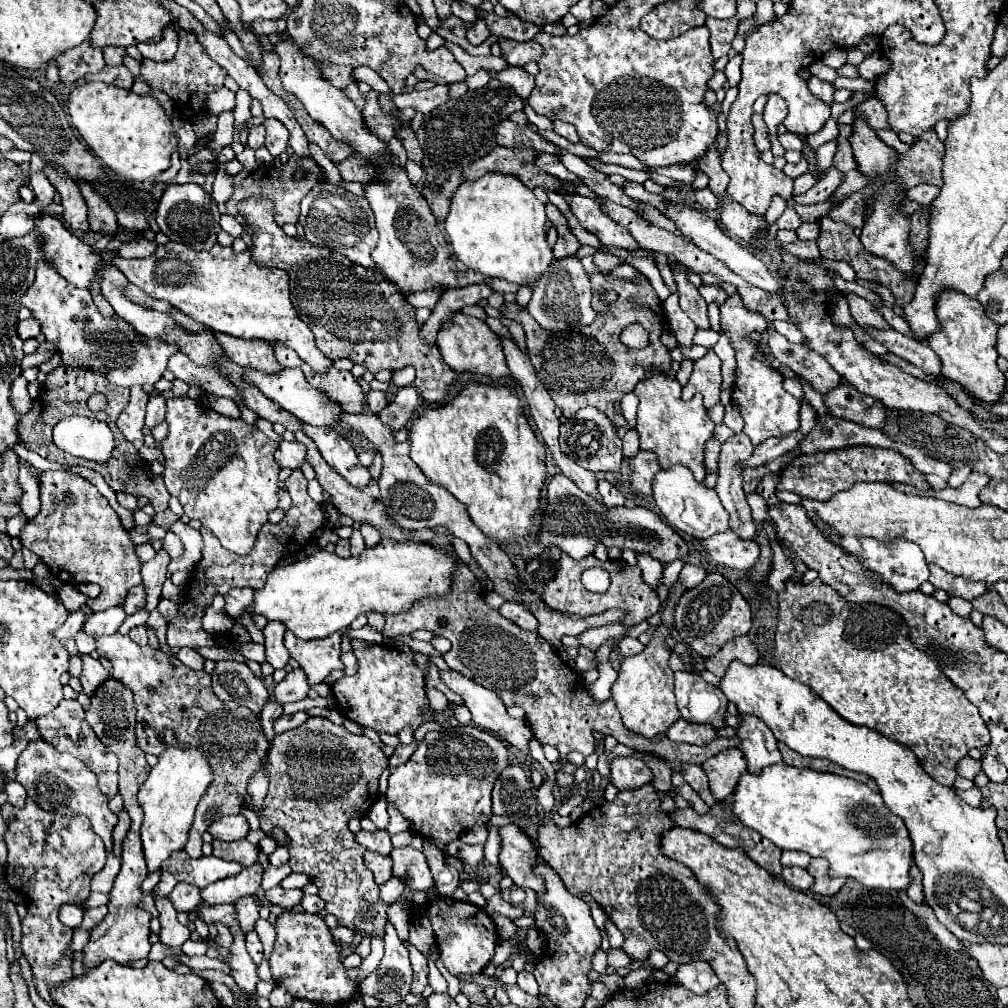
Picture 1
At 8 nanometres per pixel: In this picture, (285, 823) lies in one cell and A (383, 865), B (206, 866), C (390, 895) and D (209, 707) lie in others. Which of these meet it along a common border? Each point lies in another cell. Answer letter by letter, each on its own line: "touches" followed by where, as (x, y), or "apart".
A: touches (369, 869)
B: apart
C: touches (382, 898)
D: touches (268, 750)

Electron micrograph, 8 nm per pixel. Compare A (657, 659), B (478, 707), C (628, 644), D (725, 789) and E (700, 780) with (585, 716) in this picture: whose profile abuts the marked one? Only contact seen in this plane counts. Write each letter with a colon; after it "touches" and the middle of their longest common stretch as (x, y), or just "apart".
A: touches (627, 728)
B: touches (481, 684)
C: apart
D: touches (717, 754)
E: touches (692, 763)

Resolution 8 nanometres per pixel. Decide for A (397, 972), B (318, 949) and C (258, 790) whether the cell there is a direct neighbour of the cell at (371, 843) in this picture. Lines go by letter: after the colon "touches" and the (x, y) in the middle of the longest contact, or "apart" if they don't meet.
A: apart
B: apart
C: apart

